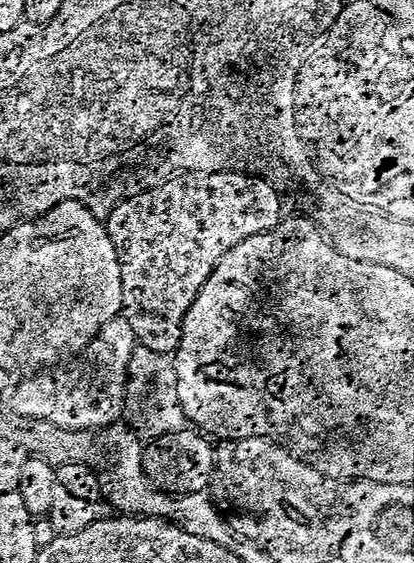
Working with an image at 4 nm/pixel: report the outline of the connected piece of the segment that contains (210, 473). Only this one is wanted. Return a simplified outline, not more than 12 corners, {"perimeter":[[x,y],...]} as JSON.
{"perimeter":[[193,427],[143,448],[146,478],[175,497],[207,492],[215,442]]}

